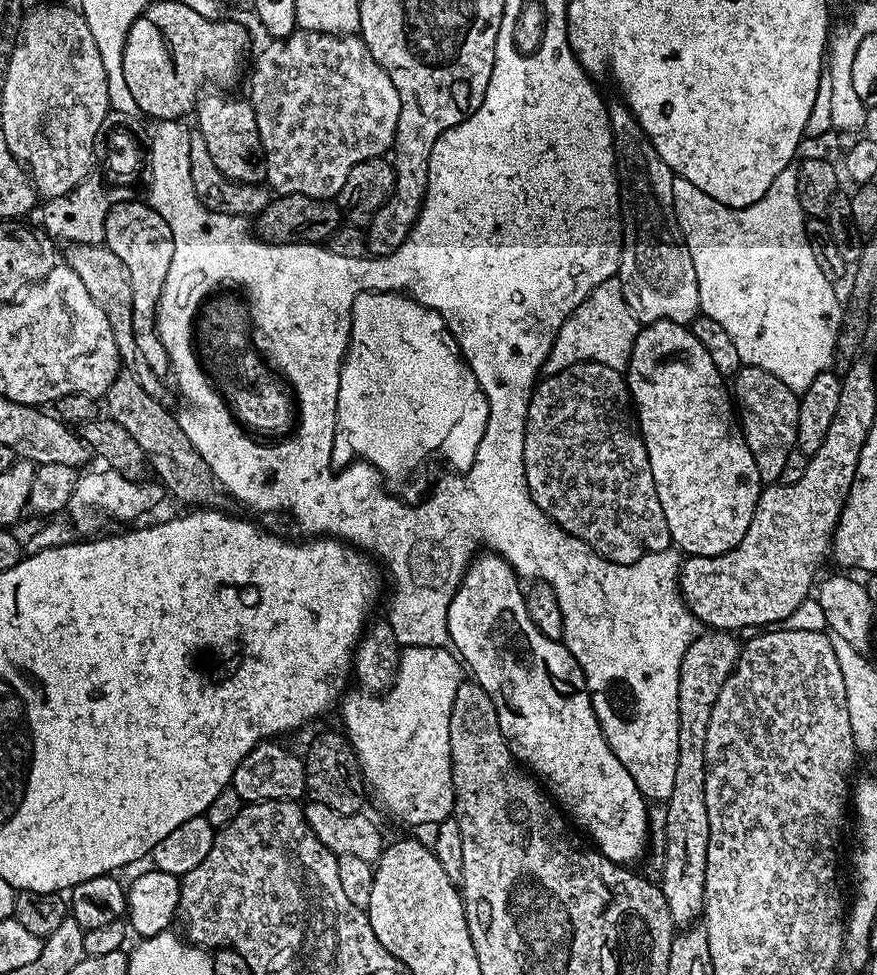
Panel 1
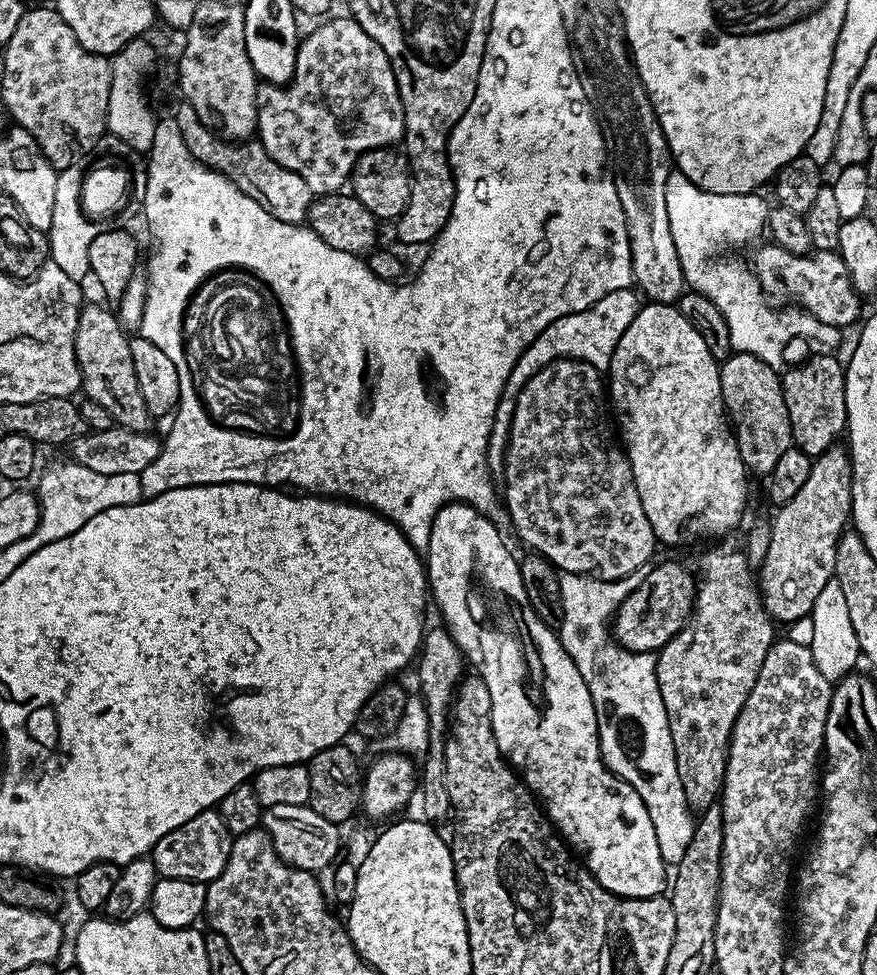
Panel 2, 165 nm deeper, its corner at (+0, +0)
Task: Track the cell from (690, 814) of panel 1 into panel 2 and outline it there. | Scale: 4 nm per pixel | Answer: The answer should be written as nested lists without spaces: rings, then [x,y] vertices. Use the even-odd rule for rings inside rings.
[[[743,551],[708,552],[700,560],[700,572],[702,579],[696,590],[696,601],[692,603],[691,616],[682,630],[678,630],[678,634],[674,634],[674,638],[670,638],[670,642],[666,642],[666,646],[656,656],[658,690],[662,694],[662,706],[666,706],[666,718],[670,722],[678,778],[682,778],[686,802],[693,810],[709,808],[717,803],[721,795],[734,722],[738,714],[742,714],[742,706],[746,706],[746,698],[750,698],[750,690],[754,690],[758,670],[762,670],[762,662],[766,662],[766,654],[774,643],[774,621],[764,609],[757,577]]]

